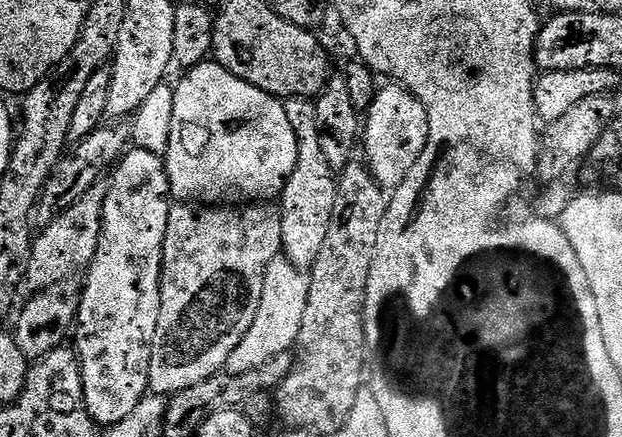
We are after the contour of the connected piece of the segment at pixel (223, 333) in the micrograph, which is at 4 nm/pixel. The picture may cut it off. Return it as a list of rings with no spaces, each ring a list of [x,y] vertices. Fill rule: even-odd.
[[[175,204],[169,212],[169,224],[165,228],[163,249],[163,279],[161,280],[161,316],[157,320],[157,336],[153,344],[153,356],[149,368],[149,390],[152,395],[172,396],[183,389],[207,381],[224,369],[223,366],[235,354],[239,345],[248,341],[248,334],[257,320],[261,308],[262,286],[265,284],[266,269],[282,251],[282,216],[271,204],[244,204],[242,206],[205,206],[202,204]]]

